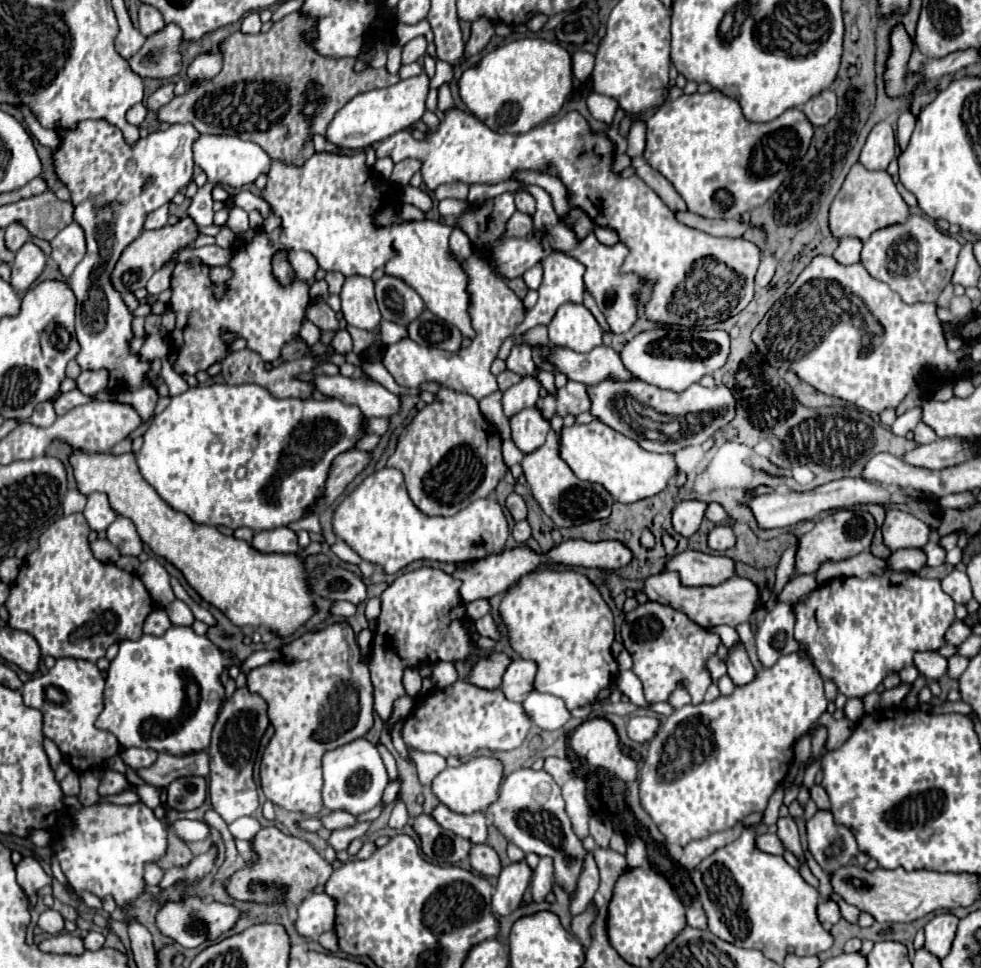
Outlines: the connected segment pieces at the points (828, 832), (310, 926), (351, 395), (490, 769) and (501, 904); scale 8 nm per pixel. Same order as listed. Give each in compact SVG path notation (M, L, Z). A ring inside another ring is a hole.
M818 809L816 815L806 821L806 837L810 853L826 871L834 871L840 865L850 863L858 853L852 831L844 825L838 825L828 809Z
M312 893L298 907L296 929L308 939L318 939L324 931L334 927L338 901L326 893Z
M314 375L308 381L316 391L328 397L336 397L344 403L358 405L362 415L366 419L372 417L392 417L400 413L400 397L384 389L376 381L366 381L366 379L348 379L342 375L330 377L330 375Z
M480 755L472 757L466 763L460 763L458 767L446 767L432 783L432 791L438 797L440 803L444 803L448 809L464 815L472 815L474 811L486 811L500 795L500 785L504 779L504 765L496 757Z
M526 859L510 863L502 869L498 877L498 885L492 897L492 909L496 915L510 915L520 903L530 887L534 877L534 869L526 863Z

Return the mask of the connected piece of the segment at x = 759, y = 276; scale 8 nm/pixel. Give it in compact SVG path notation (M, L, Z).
M764 257L764 259L760 261L758 273L756 273L756 277L754 277L756 287L764 287L764 285L768 285L768 281L770 281L772 275L774 275L774 269L776 269L776 261L774 261L774 257Z

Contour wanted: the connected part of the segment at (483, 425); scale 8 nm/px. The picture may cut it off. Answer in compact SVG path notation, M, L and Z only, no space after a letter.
M444 387L438 391L438 401L426 405L408 425L406 433L400 437L394 455L388 459L388 467L400 469L404 473L410 499L426 517L452 517L474 501L488 497L496 489L498 481L508 469L502 461L500 443L500 433L484 419L478 409L478 401L468 393Z

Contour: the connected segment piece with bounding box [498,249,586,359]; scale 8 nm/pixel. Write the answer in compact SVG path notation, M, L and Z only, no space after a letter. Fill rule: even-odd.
M554 249L554 251L544 259L544 281L542 281L542 285L540 285L540 289L538 289L538 295L540 295L540 297L538 297L538 303L526 313L524 323L504 341L504 345L502 345L500 353L498 353L500 359L506 359L506 357L508 357L510 349L512 349L512 345L514 345L514 341L518 339L520 333L524 333L526 329L530 329L530 327L534 327L534 325L548 325L548 323L552 321L552 317L556 315L558 307L560 307L564 301L582 303L582 299L584 299L584 281L582 281L584 271L586 271L586 269L584 269L584 265L582 265L580 261L576 261L574 257L570 257L570 255L566 255L564 251L558 251L558 249Z

